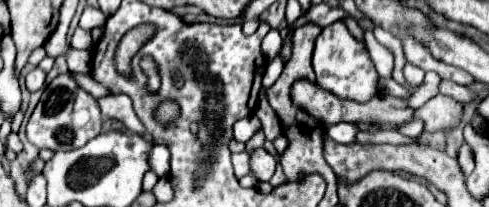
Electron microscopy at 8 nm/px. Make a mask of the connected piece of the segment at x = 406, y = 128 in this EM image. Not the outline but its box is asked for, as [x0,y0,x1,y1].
[397,120,424,137]

